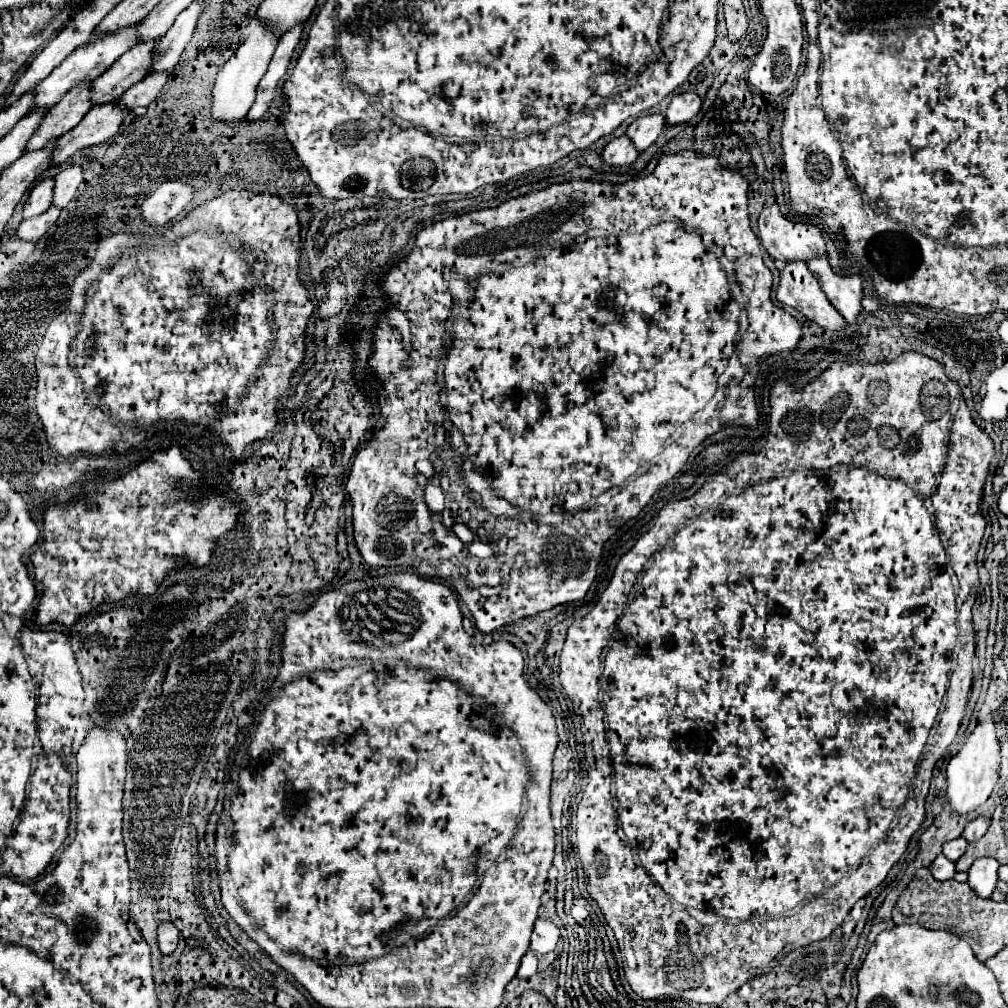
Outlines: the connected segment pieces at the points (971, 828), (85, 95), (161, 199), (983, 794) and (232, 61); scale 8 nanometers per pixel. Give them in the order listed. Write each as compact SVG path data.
M978 817L978 819L974 819L974 821L970 821L970 823L966 825L966 829L964 829L962 837L964 837L968 843L974 843L974 841L978 841L980 837L984 837L986 829L988 829L988 823L986 823L986 819Z
M86 81L86 85L76 85L74 89L70 89L70 93L66 93L66 97L62 97L58 105L54 105L54 109L46 115L46 119L36 129L34 137L28 141L26 151L42 149L48 139L68 133L82 121L82 117L92 107L90 105L90 83L92 81Z
M172 179L162 183L152 195L148 195L142 203L142 217L150 223L164 225L170 219L178 217L194 199L196 189L192 183L184 179Z
M990 715L986 723L974 729L974 733L966 739L964 747L960 749L960 753L954 755L946 767L946 775L948 775L946 801L950 809L956 815L966 815L974 811L976 807L980 807L990 797L998 781L998 773L1000 773L1000 745L998 745L998 737L994 731L992 715Z
M254 17L242 29L236 53L226 61L226 65L222 67L222 71L218 73L218 79L214 83L214 89L212 89L214 103L212 103L210 121L238 121L248 113L248 109L252 107L252 103L256 99L258 83L268 69L268 63L276 51L278 41L280 41L278 33L274 33L274 29L270 31L270 25L262 25L262 21L258 21L258 17Z

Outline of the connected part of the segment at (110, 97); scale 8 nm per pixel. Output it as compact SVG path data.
M156 39L134 45L130 53L124 53L98 81L92 83L92 101L96 105L120 99L134 83L150 75L150 57L154 57Z

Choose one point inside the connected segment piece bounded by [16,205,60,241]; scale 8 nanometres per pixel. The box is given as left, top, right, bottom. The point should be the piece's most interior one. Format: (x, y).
(31, 229)

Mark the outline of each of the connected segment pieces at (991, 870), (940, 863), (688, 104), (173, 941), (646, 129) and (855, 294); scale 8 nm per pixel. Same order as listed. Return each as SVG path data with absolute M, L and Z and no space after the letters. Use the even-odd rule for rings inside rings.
M982 857L976 859L968 871L968 885L972 887L972 891L978 897L990 897L996 889L996 871L998 871L1000 863L990 859L990 857Z
M938 855L934 859L934 863L930 865L930 871L932 871L934 879L938 879L938 881L946 881L946 879L952 879L956 875L954 863L950 859L946 859L944 855Z
M680 93L674 95L674 99L668 105L666 111L666 123L678 125L684 121L690 121L702 107L702 99L696 93Z
M164 921L158 925L158 949L162 955L170 955L174 953L178 945L178 929L174 927L174 923Z
M646 115L646 117L638 117L636 121L632 121L626 129L626 135L630 137L630 141L634 143L634 147L638 151L648 149L656 137L662 133L664 129L664 115Z
M828 255L814 257L806 261L812 275L820 281L822 291L830 299L830 303L840 311L840 315L846 319L846 323L854 323L858 313L862 311L860 299L862 299L862 279L860 275L840 275L830 267Z

